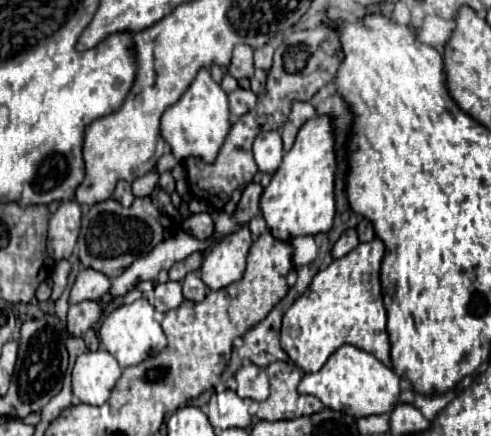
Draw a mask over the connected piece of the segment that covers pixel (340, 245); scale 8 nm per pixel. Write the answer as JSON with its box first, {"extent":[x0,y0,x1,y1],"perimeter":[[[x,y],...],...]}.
{"extent":[331,230,359,258],"perimeter":[[[347,230],[347,232],[333,244],[331,254],[333,254],[333,258],[341,258],[341,256],[349,254],[357,244],[359,244],[359,240],[357,240],[357,232],[355,232],[355,230]]]}

